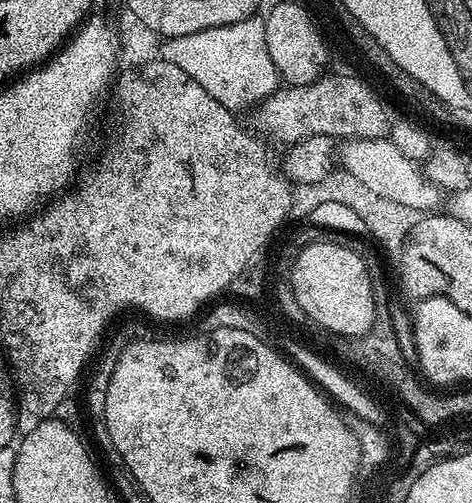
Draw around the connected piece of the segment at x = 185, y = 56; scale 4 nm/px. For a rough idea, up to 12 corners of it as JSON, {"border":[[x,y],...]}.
{"border":[[211,26],[169,38],[178,64],[230,111],[277,83],[264,27]]}

